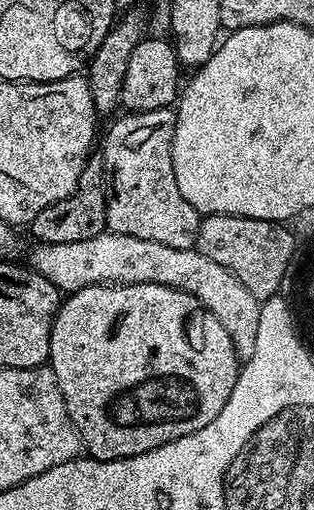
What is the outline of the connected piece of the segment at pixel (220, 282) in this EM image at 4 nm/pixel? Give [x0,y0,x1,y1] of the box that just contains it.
[29,232,260,360]

